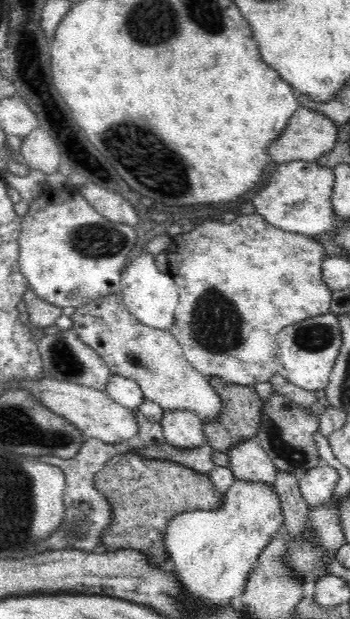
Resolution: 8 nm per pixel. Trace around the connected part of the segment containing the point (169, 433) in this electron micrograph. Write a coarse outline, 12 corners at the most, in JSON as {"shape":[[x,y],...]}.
{"shape":[[190,410],[165,411],[163,438],[179,449],[204,445],[203,421]]}

